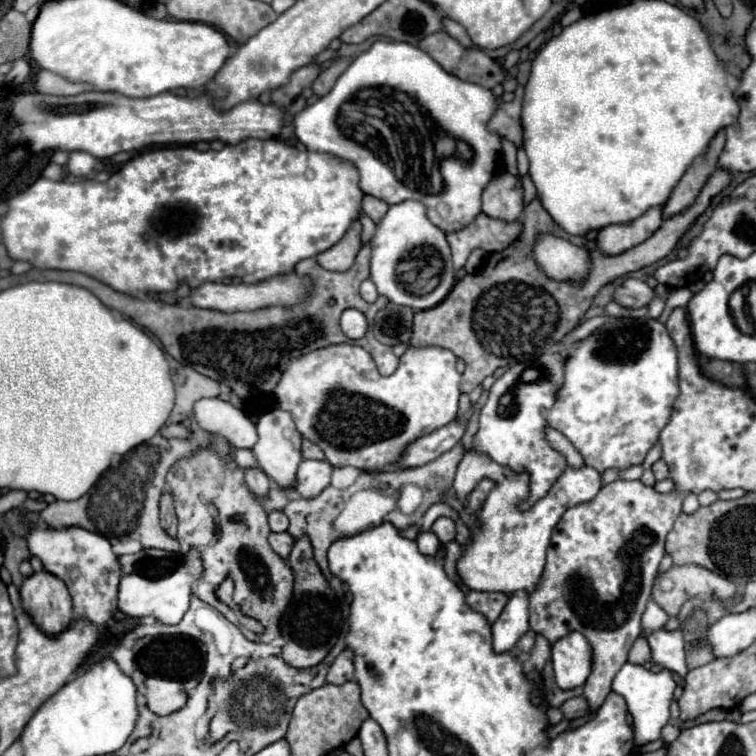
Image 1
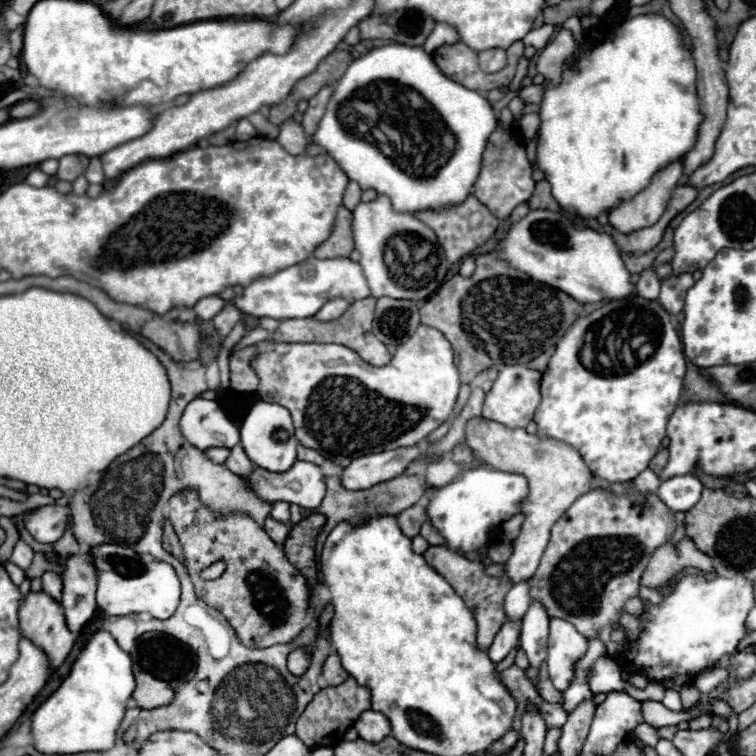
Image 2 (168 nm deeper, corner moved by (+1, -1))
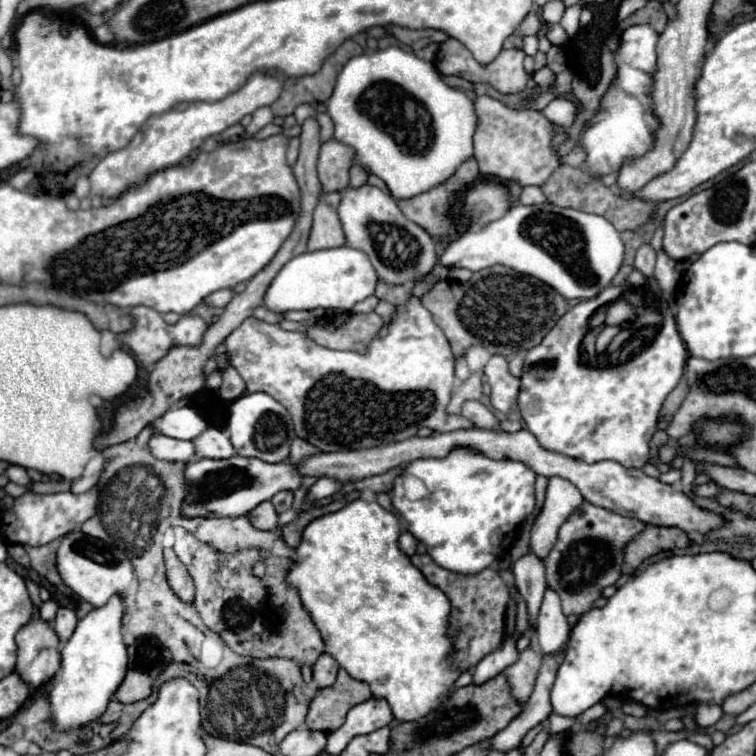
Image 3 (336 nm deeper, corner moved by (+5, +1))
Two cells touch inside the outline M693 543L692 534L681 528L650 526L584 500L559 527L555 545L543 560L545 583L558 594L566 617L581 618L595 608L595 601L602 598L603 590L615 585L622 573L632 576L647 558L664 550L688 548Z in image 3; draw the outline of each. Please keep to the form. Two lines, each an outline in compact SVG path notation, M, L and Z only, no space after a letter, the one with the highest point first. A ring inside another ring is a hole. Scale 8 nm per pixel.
M588 500L580 503L559 527L555 545L543 560L547 588L558 594L566 617L581 618L595 608L603 590L621 578L627 546L646 528L645 522L615 514Z
M648 525L648 528L627 546L622 573L632 576L647 558L664 550L688 548L693 543L692 534L684 532L681 528Z

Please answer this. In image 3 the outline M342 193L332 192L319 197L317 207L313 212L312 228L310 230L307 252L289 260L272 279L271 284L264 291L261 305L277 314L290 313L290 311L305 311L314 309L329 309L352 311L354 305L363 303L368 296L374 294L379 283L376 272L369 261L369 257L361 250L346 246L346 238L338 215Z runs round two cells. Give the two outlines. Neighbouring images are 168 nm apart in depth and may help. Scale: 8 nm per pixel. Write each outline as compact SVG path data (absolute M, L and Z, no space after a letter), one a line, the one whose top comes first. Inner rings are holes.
M340 192L323 194L319 197L317 207L313 212L308 251L339 248L346 245L345 234L338 215L341 198Z
M343 245L339 248L307 251L289 260L272 279L271 284L264 291L261 305L277 314L290 313L290 311L305 311L314 309L329 309L352 311L354 305L363 303L368 296L374 294L376 285L379 283L376 272L369 261L369 257L361 250Z

